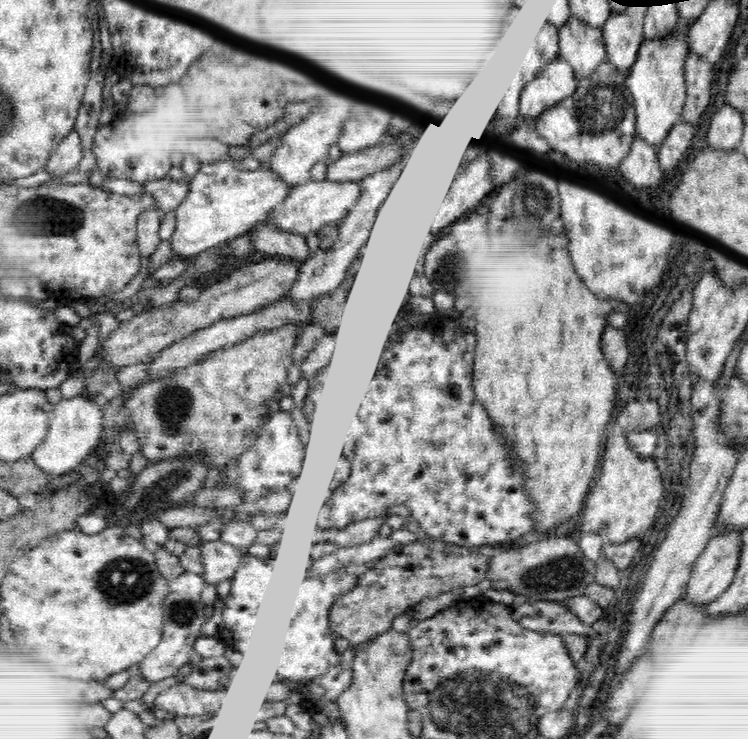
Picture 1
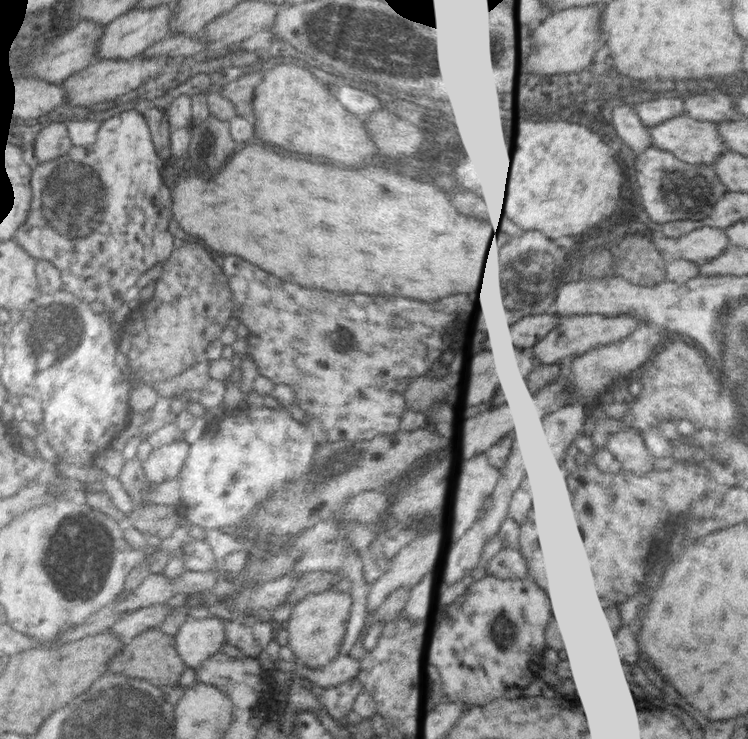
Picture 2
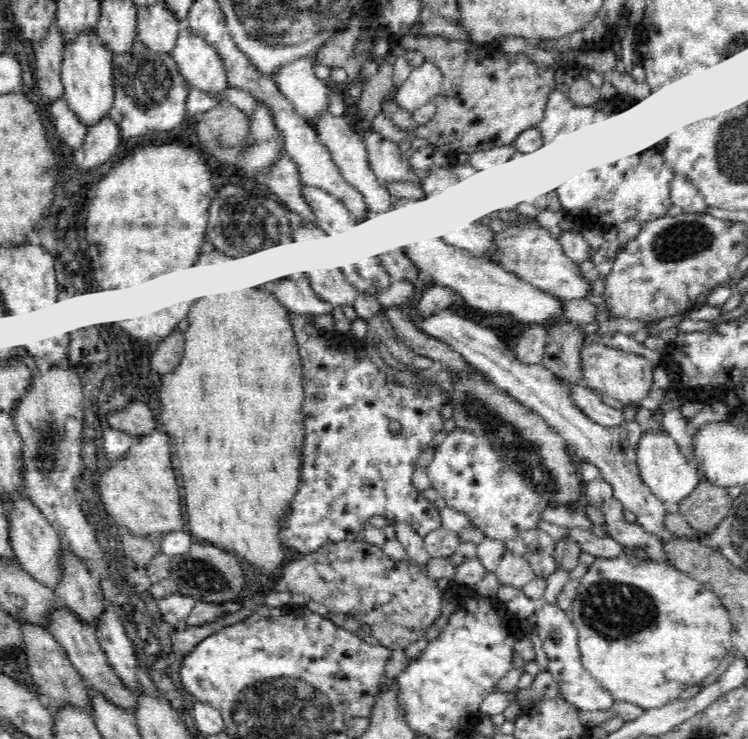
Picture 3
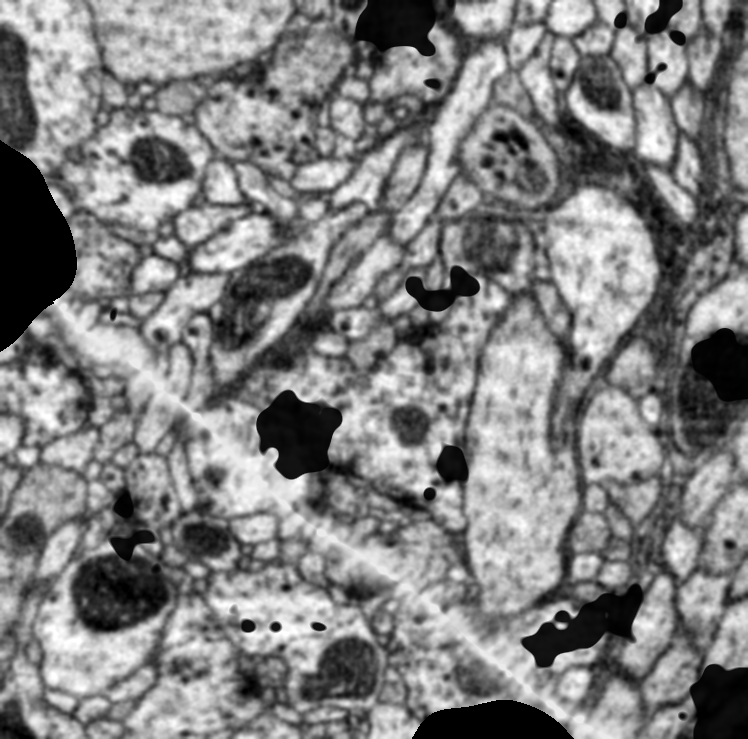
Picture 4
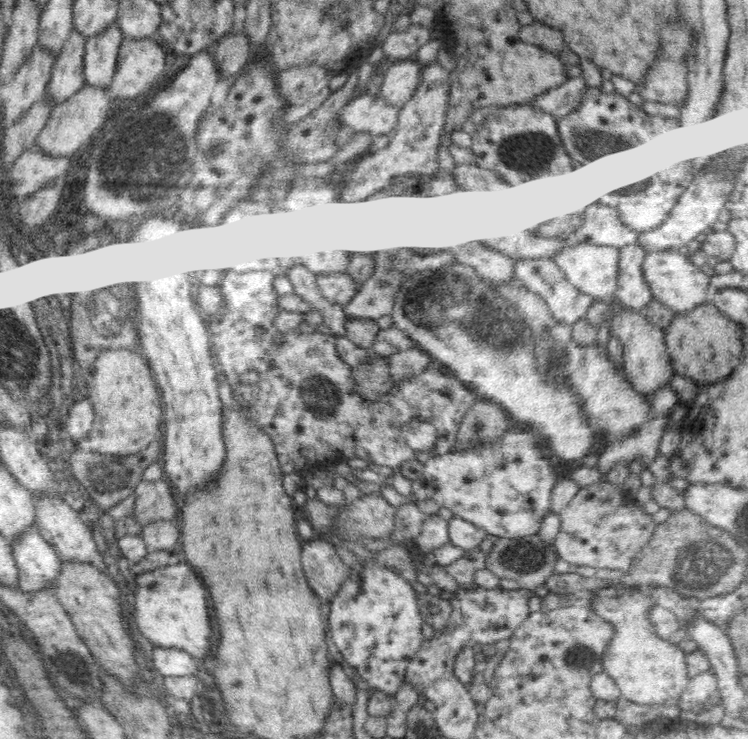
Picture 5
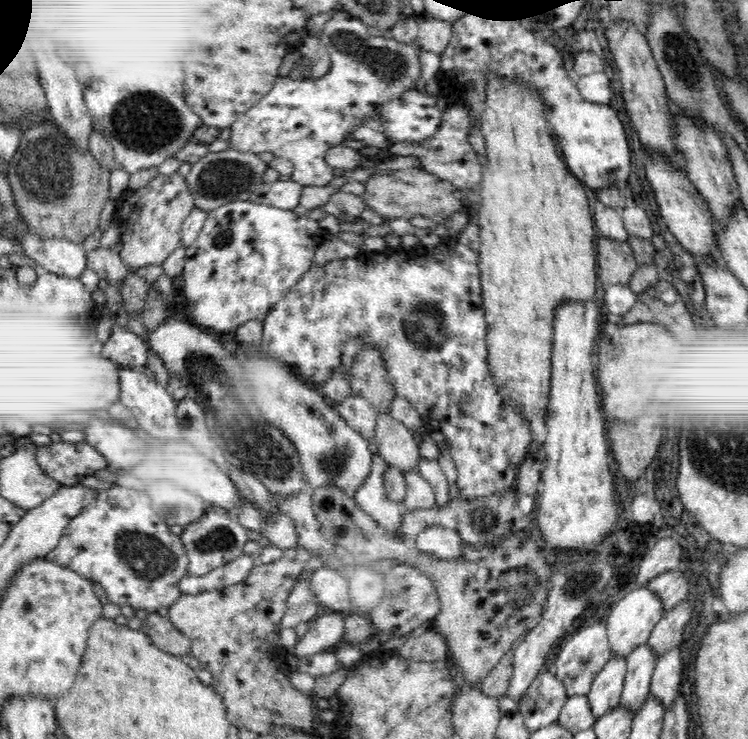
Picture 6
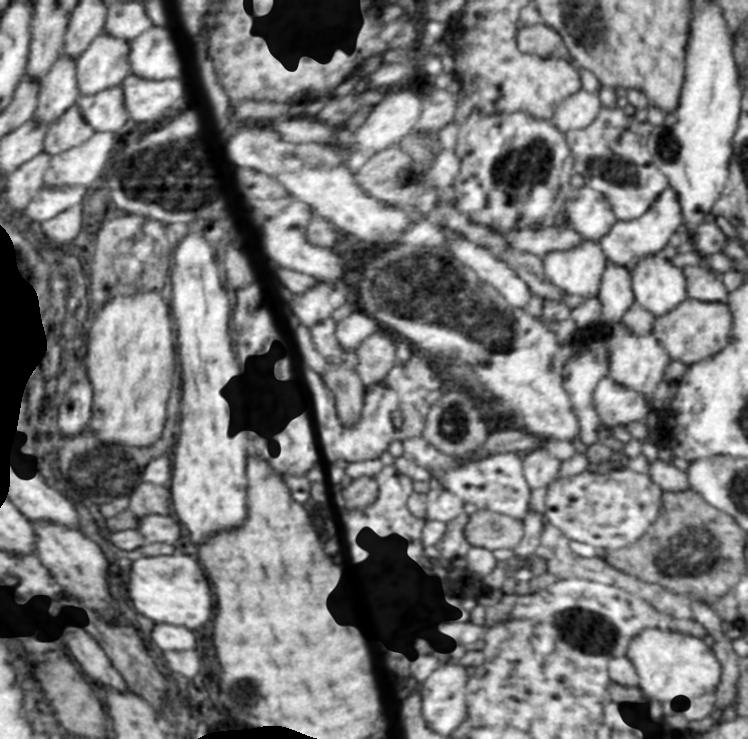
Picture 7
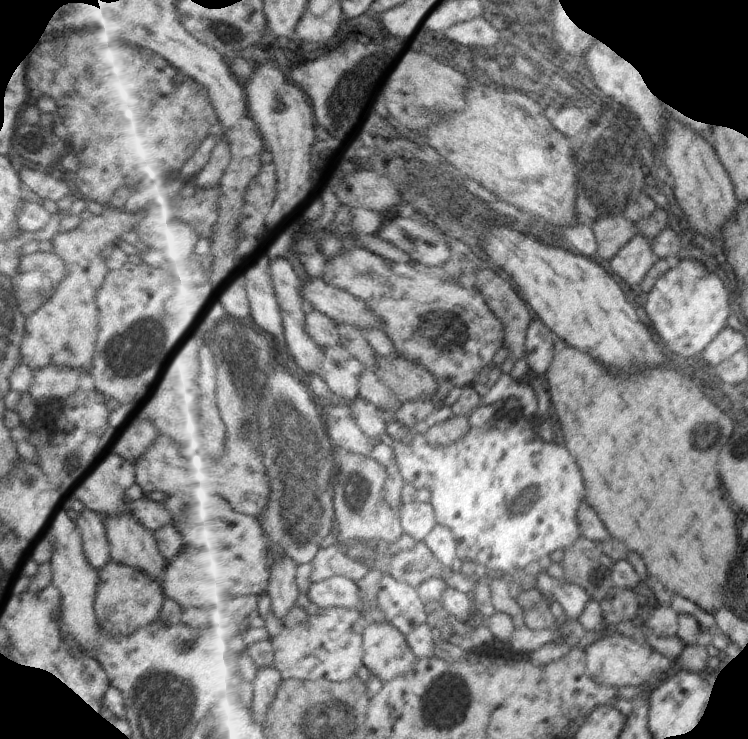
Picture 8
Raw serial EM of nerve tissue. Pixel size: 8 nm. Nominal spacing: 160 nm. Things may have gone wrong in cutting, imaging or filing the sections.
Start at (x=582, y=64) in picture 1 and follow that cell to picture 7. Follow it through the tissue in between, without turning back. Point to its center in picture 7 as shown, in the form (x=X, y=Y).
(x=156, y=55)

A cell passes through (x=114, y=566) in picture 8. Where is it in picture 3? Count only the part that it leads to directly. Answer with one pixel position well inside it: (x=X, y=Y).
(x=628, y=377)

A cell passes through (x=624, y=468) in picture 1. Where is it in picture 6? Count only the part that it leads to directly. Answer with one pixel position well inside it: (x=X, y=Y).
(x=632, y=359)

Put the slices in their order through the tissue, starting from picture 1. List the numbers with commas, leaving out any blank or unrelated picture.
1, 3, 2, 4, 6, 5, 7, 8

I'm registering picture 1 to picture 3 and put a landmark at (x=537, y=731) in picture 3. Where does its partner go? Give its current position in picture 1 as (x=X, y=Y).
(x=202, y=703)

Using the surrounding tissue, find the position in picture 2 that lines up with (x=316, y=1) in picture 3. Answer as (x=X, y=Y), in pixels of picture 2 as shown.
(x=744, y=371)

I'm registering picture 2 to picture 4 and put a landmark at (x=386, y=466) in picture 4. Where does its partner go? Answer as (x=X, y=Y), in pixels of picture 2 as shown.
(x=299, y=353)

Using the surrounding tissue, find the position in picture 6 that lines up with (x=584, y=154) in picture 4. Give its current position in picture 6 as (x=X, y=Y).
(x=565, y=607)

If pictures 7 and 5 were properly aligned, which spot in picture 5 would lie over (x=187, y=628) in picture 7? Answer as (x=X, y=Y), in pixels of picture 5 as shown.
(x=175, y=637)

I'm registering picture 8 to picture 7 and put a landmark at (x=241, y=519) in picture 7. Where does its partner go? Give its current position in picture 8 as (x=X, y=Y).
(x=583, y=335)

